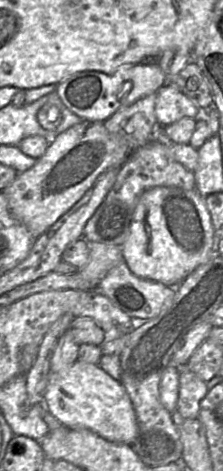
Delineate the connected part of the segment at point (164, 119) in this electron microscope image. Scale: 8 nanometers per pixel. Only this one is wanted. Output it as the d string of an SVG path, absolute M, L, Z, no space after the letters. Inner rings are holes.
M164 85L157 92L155 114L159 126L167 126L182 118L196 117L200 108L177 87Z

